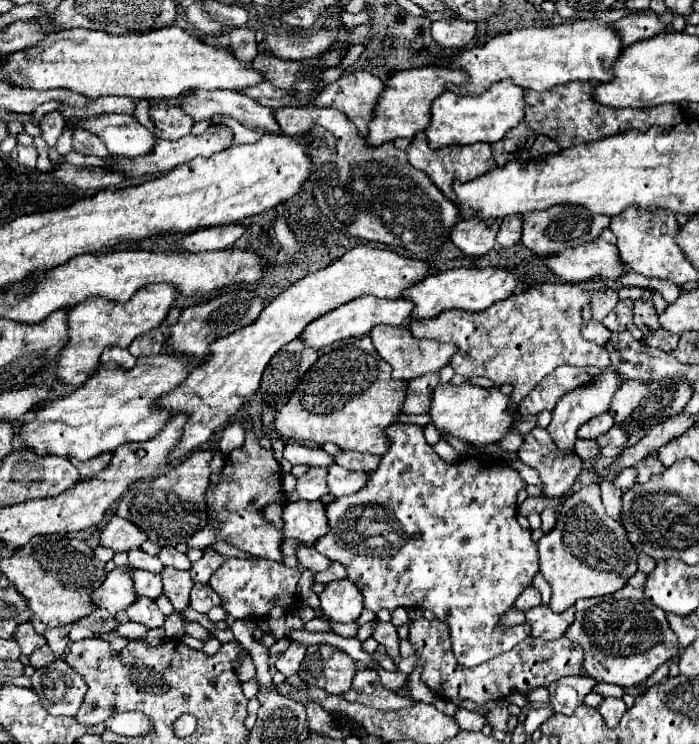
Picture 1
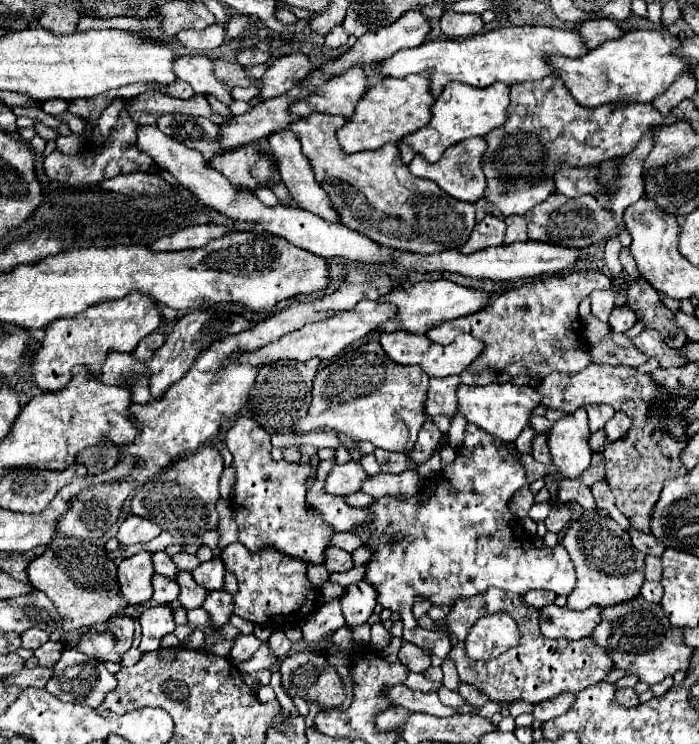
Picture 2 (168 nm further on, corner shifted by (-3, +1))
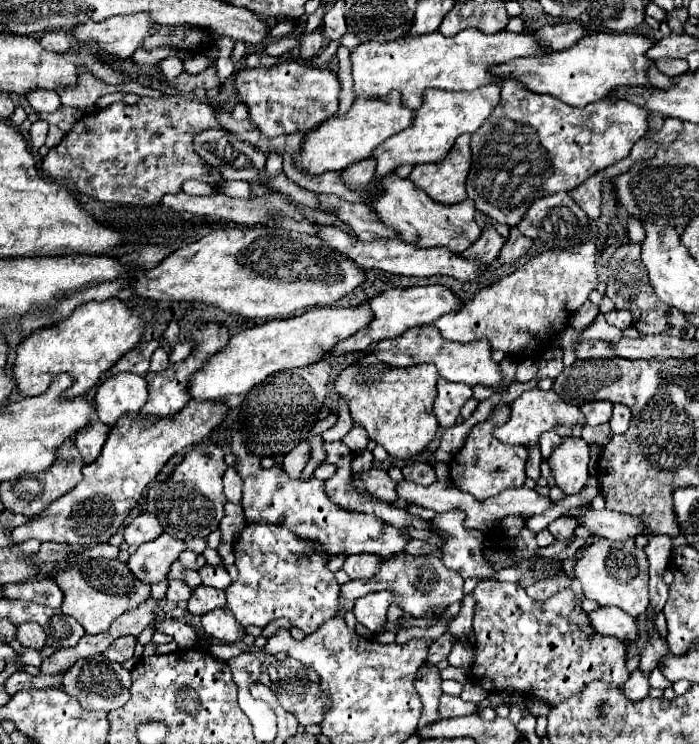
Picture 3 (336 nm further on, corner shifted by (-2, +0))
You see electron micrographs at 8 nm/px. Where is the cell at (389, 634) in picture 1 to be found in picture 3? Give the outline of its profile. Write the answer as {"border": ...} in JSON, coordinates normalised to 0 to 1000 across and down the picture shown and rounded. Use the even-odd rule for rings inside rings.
{"border":[[[604,892],[601,901],[598,901],[598,911],[592,917],[598,933],[601,933],[601,941],[607,946],[604,952],[604,962],[601,962],[601,973],[598,978],[609,976],[609,973],[618,973],[627,965],[627,938],[632,933],[632,925],[629,925],[629,903],[627,898],[621,895],[621,901],[615,901],[615,892]]]}

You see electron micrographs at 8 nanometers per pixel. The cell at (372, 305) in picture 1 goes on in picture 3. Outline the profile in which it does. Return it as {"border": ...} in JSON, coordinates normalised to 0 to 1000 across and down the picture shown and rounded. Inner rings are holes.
{"border":[[[526,406],[498,414],[446,414],[429,425],[386,430],[375,438],[363,438],[340,446],[329,454],[306,481],[300,481],[272,511],[272,532],[280,538],[312,538],[329,530],[352,530],[361,519],[372,516],[383,503],[409,495],[435,495],[452,484],[461,484],[475,468],[518,444],[535,430]]]}

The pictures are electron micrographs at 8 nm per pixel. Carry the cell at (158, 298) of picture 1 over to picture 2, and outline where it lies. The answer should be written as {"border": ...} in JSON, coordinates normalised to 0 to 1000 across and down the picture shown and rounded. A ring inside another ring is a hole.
{"border":[[[185,394],[176,402],[144,405],[142,410],[124,413],[113,426],[79,429],[64,440],[64,453],[44,469],[47,485],[41,501],[56,523],[84,526],[102,512],[102,493],[119,491],[136,507],[144,504],[144,491],[156,472],[187,474],[196,461],[227,440],[227,418],[216,399],[202,394]]]}

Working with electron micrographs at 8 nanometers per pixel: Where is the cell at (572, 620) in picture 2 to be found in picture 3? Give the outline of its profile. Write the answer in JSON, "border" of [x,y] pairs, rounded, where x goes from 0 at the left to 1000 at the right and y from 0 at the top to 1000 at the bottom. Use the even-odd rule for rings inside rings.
{"border":[[[878,815],[856,817],[841,825],[844,841],[853,852],[861,855],[878,855],[884,860],[910,860],[913,844],[910,844],[910,831],[893,825],[890,820]]]}

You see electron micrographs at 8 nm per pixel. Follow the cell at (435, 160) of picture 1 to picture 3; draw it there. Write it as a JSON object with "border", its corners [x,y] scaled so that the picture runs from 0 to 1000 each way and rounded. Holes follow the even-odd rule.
{"border":[[[661,180],[629,220],[598,220],[584,239],[624,272],[655,274],[670,266],[667,239],[672,220],[672,183]]]}

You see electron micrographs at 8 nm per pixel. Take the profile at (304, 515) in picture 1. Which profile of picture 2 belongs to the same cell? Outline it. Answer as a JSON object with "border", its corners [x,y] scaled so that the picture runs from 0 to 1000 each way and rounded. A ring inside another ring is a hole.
{"border":[[[479,617],[456,622],[456,628],[454,628],[454,647],[439,663],[439,676],[445,676],[445,681],[454,684],[454,690],[462,692],[462,698],[468,703],[474,703],[479,714],[505,714],[511,708],[519,708],[519,706],[531,703],[534,695],[531,695],[528,684],[502,681],[502,679],[494,676],[491,668],[471,665],[462,657],[465,641],[476,630],[476,625],[479,625]]]}

